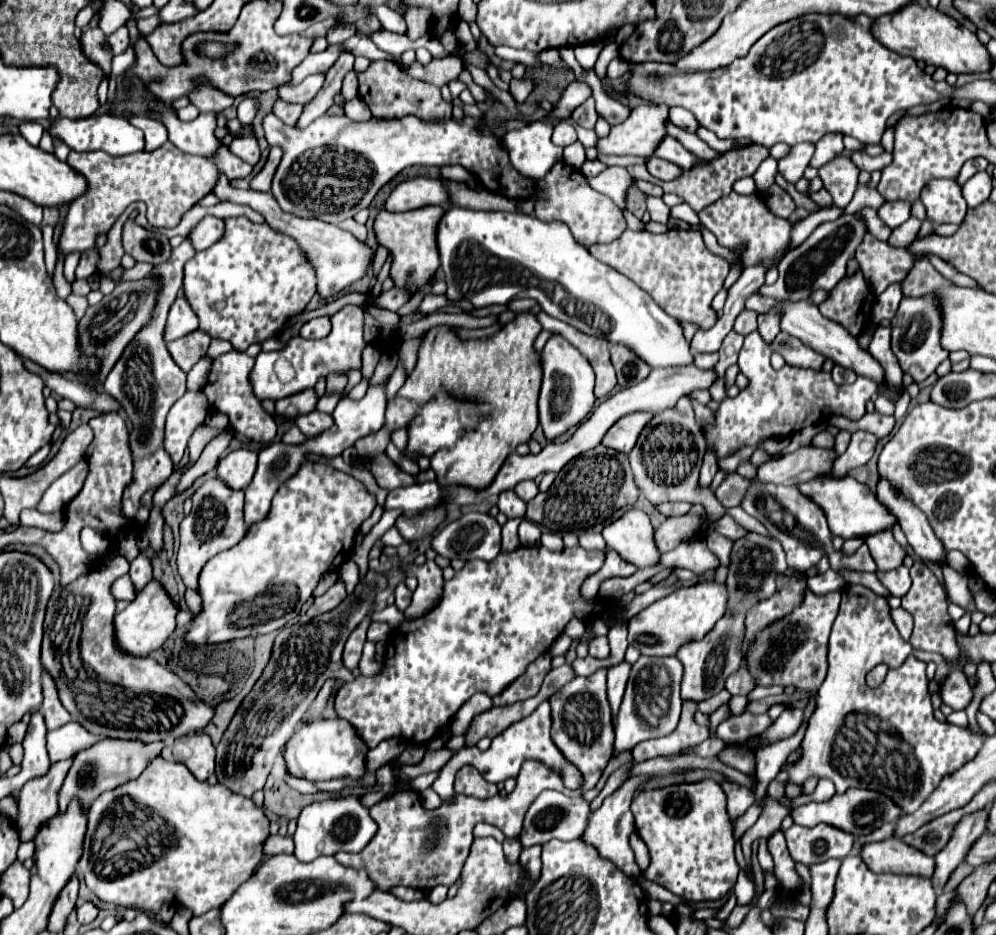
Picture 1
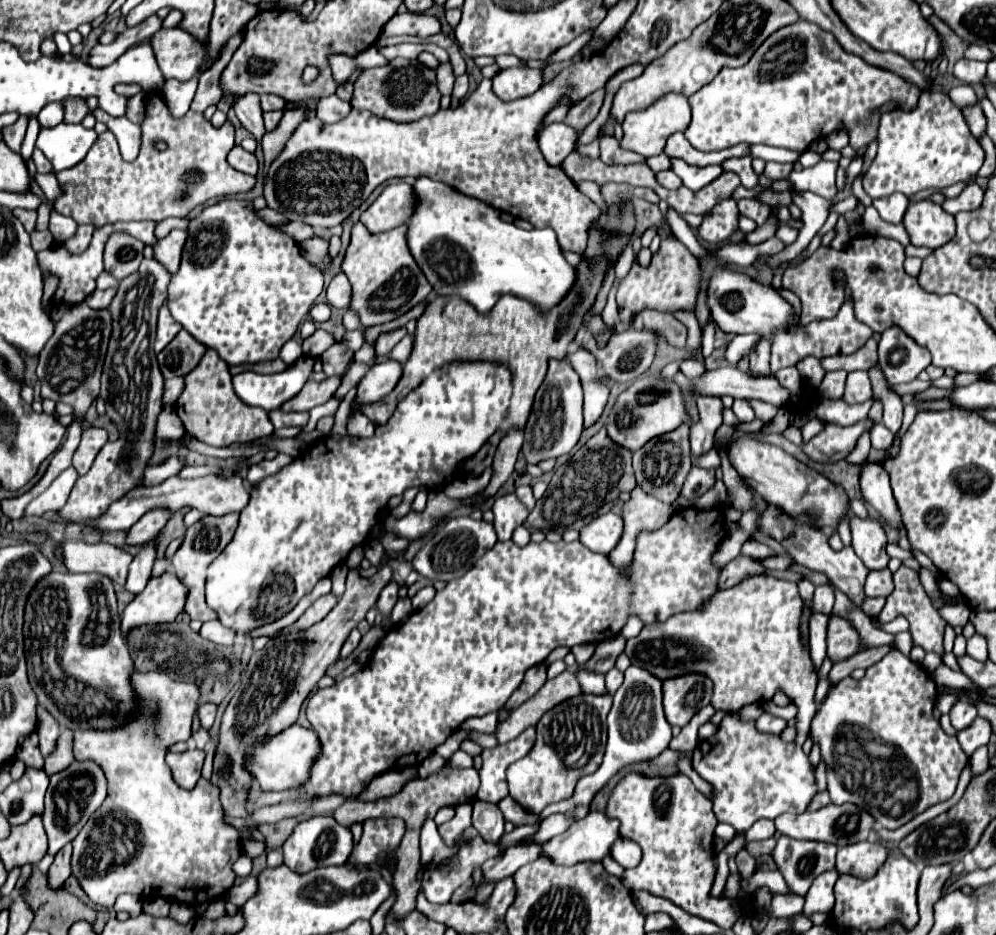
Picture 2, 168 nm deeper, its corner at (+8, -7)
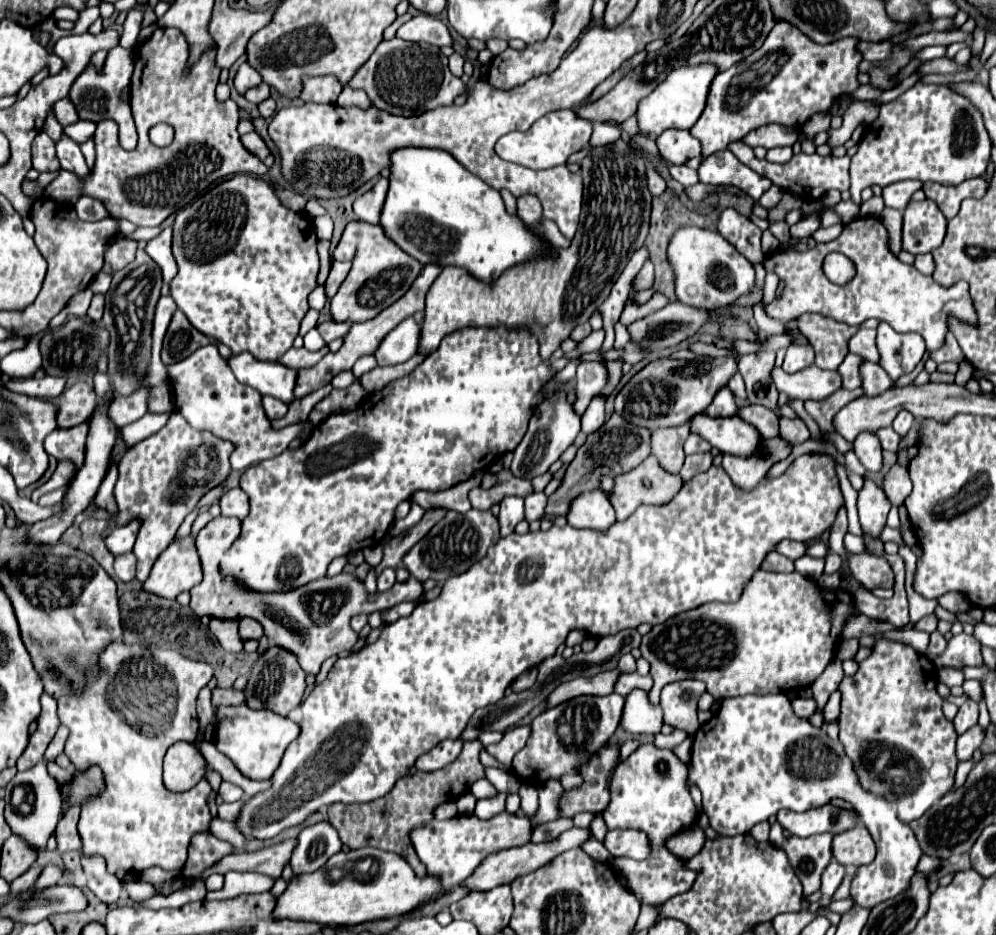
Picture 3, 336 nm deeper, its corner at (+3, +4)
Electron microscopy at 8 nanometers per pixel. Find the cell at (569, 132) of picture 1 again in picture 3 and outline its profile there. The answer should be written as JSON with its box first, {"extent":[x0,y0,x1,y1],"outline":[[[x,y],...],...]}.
{"extent":[496,109,592,169],"outline":[[[562,109],[562,111],[552,111],[544,115],[524,133],[514,131],[500,137],[496,143],[496,153],[506,161],[512,161],[530,169],[550,169],[556,165],[564,165],[572,153],[586,147],[590,141],[590,135],[592,135],[592,121],[578,117],[576,109]]]}

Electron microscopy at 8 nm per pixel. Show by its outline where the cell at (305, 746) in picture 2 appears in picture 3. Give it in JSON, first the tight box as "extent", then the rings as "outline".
{"extent":[214,705,300,781],"outline":[[[246,705],[220,707],[216,711],[216,717],[218,717],[214,737],[216,749],[228,755],[246,777],[256,781],[270,779],[276,773],[286,747],[300,735],[300,725],[296,721],[272,711],[254,711],[248,709]]]}

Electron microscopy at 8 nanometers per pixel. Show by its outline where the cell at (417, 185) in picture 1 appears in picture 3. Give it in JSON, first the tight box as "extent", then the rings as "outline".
{"extent":[354,179,388,223],"outline":[[[380,179],[368,193],[364,193],[354,201],[356,217],[366,223],[380,223],[386,193],[388,193],[388,179]]]}

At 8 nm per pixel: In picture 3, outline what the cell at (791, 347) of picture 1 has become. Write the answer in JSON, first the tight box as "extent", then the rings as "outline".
{"extent":[848,329,880,363],"outline":[[[860,329],[848,343],[848,351],[856,353],[872,363],[880,363],[880,353],[876,349],[876,329]]]}

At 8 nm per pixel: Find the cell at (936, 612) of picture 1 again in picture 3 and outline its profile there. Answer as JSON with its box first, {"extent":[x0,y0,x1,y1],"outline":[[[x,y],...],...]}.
{"extent":[854,537,908,627],"outline":[[[866,537],[866,545],[870,547],[870,551],[874,555],[882,555],[888,559],[888,563],[896,575],[894,595],[892,595],[892,599],[878,599],[872,595],[872,591],[868,591],[868,587],[858,585],[858,589],[854,591],[854,605],[860,613],[864,613],[872,619],[888,621],[896,627],[906,625],[908,623],[908,603],[906,603],[906,591],[904,591],[904,559],[900,555],[886,555],[882,541],[872,541],[870,537]]]}

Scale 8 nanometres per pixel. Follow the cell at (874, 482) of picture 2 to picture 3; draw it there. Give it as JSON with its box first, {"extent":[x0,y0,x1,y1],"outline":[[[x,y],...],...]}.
{"extent":[854,433,882,473],"outline":[[[868,433],[868,437],[858,437],[854,441],[854,453],[858,455],[860,463],[866,467],[870,473],[882,471],[882,447],[880,441],[874,433]]]}

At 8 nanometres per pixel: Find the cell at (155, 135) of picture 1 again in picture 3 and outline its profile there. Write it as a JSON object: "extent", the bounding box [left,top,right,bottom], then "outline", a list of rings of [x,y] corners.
{"extent":[70,49,138,151],"outline":[[[124,49],[108,51],[102,75],[98,75],[94,65],[90,65],[90,69],[84,71],[76,79],[76,83],[72,85],[70,99],[74,101],[80,119],[90,119],[90,121],[96,121],[96,123],[102,121],[102,119],[114,119],[118,123],[118,127],[120,127],[120,145],[130,151],[130,149],[136,147],[138,137],[136,137],[136,127],[134,127],[130,105],[120,101],[120,91],[130,83],[130,77],[132,77],[132,71],[134,71],[134,59],[132,59],[132,55],[124,55],[124,53],[126,53]]]}

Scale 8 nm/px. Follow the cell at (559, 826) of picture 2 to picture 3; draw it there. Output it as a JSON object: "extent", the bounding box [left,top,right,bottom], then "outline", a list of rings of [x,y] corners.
{"extent":[410,813,532,889],"outline":[[[500,813],[488,821],[482,821],[474,815],[460,815],[448,821],[430,821],[410,833],[414,849],[420,861],[426,865],[428,875],[438,877],[444,889],[458,887],[464,879],[468,879],[480,863],[502,849],[512,849],[518,845],[526,845],[532,841],[532,823],[528,817],[516,817],[512,813]]]}

